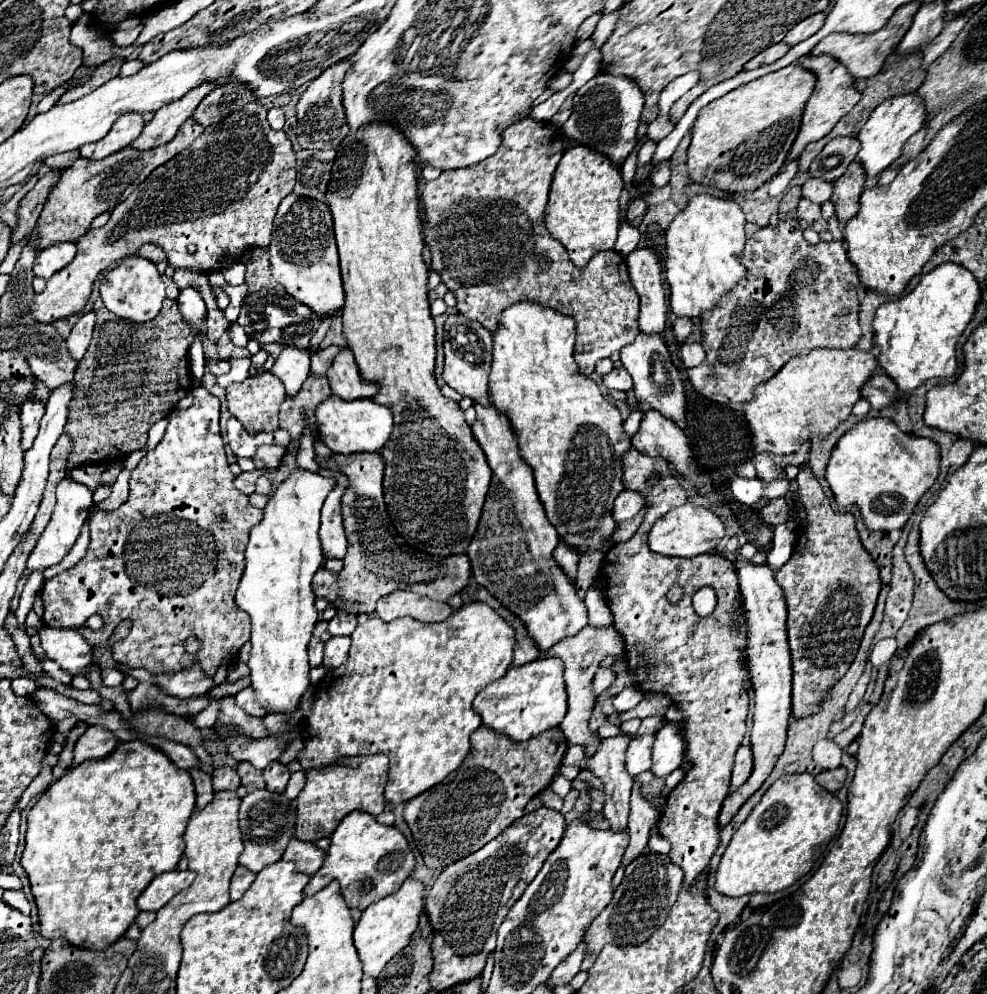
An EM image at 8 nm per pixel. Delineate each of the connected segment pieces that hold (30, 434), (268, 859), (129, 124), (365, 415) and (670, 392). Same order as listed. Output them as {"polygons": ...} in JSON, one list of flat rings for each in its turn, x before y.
{"polygons":[[[28,400,20,408,20,420,22,420,22,440,20,448,22,452,28,452,34,444,34,438,38,436,40,420,44,416,44,404,38,400]],[[254,790,242,798,240,806,240,830,244,840,244,852,240,856,240,864,250,872,260,872,264,866,274,864,282,858,290,838,294,836,296,826,296,802,278,792]],[[124,114,112,126,112,130,108,132,106,138,102,138,94,144,82,146,80,156,88,158,88,160,102,160,102,158,130,146,142,134,142,128,144,128,144,120,140,114]],[[328,396,316,408,318,434,324,444,336,454,354,454,354,452,378,452,388,442,392,432,392,412,390,408,376,404,370,398,362,400,342,400,338,396]],[[638,334,634,344,624,346,620,354,622,354,622,358,620,358,622,366,628,370,628,374,634,380,634,394,636,394,640,412,656,410,662,416,666,414,666,418,672,420,678,428,686,430,686,392,684,392,684,384,680,380,676,366,670,360,670,354,666,350,662,336,658,336,658,334,656,336]]]}

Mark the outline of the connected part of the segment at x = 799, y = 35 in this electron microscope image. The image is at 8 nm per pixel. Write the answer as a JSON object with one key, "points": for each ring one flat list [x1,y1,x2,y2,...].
{"points":[[824,12,814,14,814,16,808,16,806,20,798,22,798,24,784,36,782,42,786,42,788,46,794,46,794,44,798,44,798,42,810,38,816,30,820,30,820,26,824,24,824,20,826,20,826,14,824,14]]}

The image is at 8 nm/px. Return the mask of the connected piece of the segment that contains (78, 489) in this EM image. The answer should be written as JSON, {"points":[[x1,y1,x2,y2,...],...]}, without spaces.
{"points":[[64,478,62,484,58,484,58,488,56,488,56,506,54,506,54,512,52,512,52,518,50,518,48,526,44,528,42,536,38,538,36,548,32,550,32,554,30,554,28,562,26,562,26,568,30,572,54,566,54,564,62,562,62,558,70,552,76,538,80,536,82,524,84,524,86,514,88,514,88,510,92,506,92,494,94,492,90,488,86,488,80,482,74,482,72,478]]}

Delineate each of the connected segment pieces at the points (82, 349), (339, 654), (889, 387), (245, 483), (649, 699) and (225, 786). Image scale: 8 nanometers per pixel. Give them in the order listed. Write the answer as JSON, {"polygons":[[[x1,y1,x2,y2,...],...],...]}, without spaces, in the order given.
{"polygons":[[[86,312,84,316,80,316,80,320,76,322,76,326,72,328,72,332,70,332,68,340,66,340,68,352,76,362,80,362,84,358,84,354,86,354,86,350,90,346,94,322,96,322,94,312]],[[332,636,324,648,324,668,326,670,338,668,342,662,346,662,348,650,350,650,350,638,348,636]],[[874,374,870,382,862,386,862,398,866,398,872,408,890,406,896,400,896,394,896,386,886,374]],[[262,466,256,468,256,470,252,470,252,472,242,472,240,476,236,476,234,484,238,484,238,488,242,488,242,492,246,492,246,494,250,496,250,494,254,494,254,484,256,484,256,480,258,480,262,474,264,474]],[[646,694,646,698,632,710,620,712,620,720,630,720,630,718,648,718,648,716,664,716,668,706,672,704,668,694]],[[220,766,220,768,214,770,212,782,214,782,216,792,220,792,220,790,236,792,238,786,240,786,240,776,236,774,236,770,232,766]]]}

